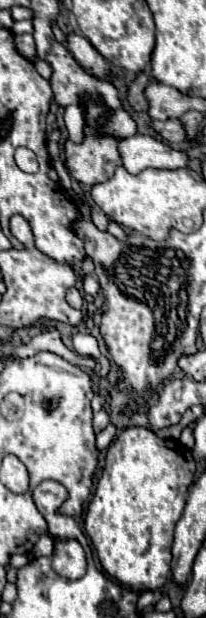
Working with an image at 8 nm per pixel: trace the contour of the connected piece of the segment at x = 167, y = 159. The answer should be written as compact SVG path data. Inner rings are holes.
M133 135L119 141L119 151L123 167L129 173L139 173L143 169L187 169L189 155L185 151L173 149L151 135Z

